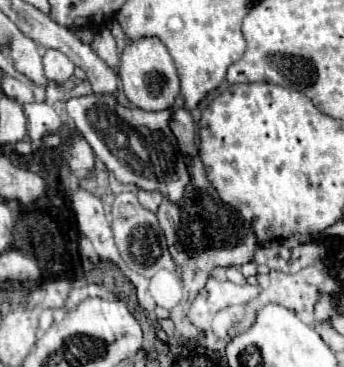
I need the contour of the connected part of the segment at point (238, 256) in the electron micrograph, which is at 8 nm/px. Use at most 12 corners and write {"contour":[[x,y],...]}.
{"contour":[[199,158],[157,218],[191,302],[217,266],[251,262],[257,238]]}

